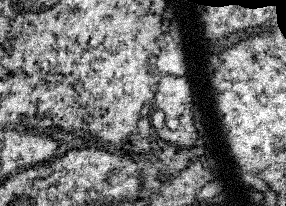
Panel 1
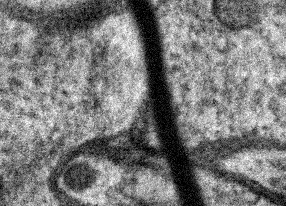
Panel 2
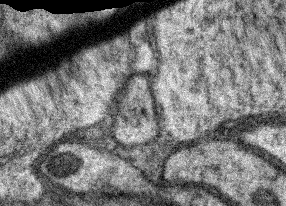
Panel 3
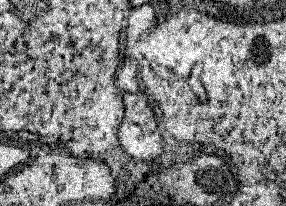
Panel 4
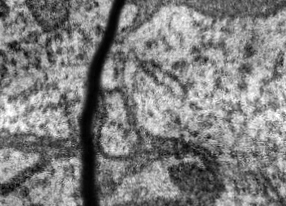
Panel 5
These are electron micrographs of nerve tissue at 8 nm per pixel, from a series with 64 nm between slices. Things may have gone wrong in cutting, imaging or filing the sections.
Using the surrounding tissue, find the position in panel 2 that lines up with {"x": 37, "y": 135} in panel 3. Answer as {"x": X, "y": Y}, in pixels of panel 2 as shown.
{"x": 61, "y": 139}

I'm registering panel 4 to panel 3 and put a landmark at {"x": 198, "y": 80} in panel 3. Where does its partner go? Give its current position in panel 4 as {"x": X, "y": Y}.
{"x": 78, "y": 96}

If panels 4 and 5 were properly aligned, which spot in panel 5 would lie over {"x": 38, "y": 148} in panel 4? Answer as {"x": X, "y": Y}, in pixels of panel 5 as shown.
{"x": 55, "y": 150}

